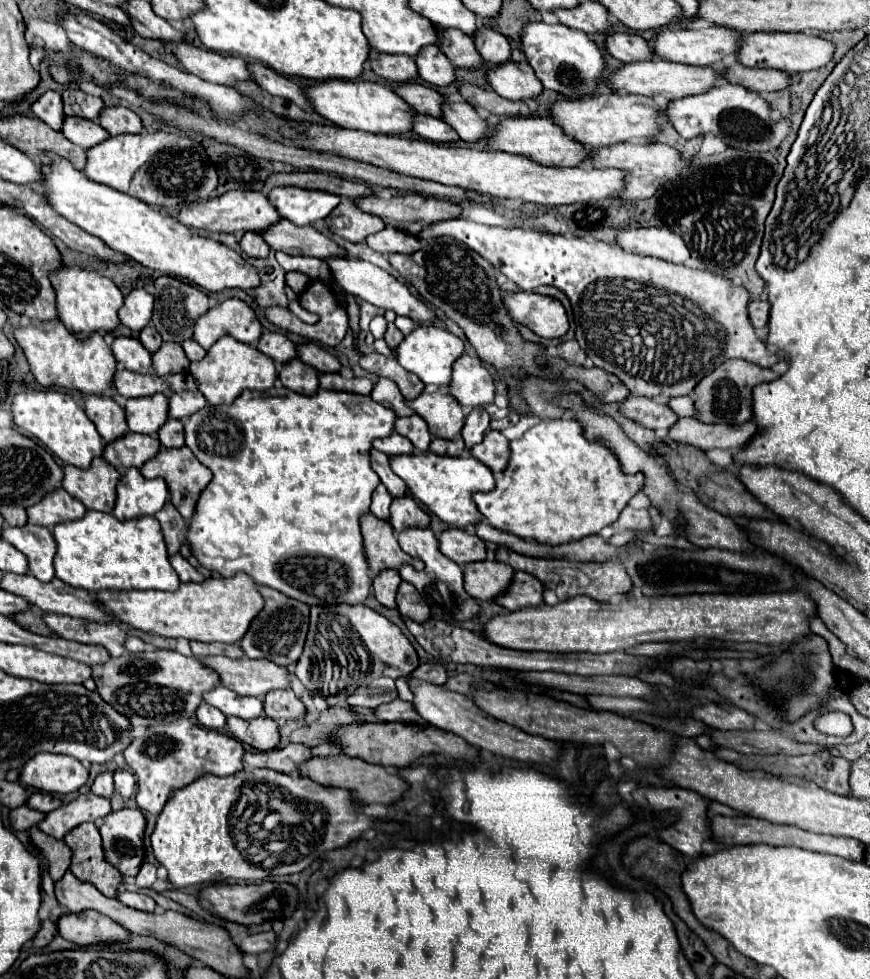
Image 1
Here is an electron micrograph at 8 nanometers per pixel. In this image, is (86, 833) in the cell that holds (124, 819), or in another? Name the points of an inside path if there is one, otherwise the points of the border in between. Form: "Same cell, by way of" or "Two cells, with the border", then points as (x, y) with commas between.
Two cells, with the border (100, 829), (105, 858), (109, 864), (112, 864), (119, 870), (123, 877)

